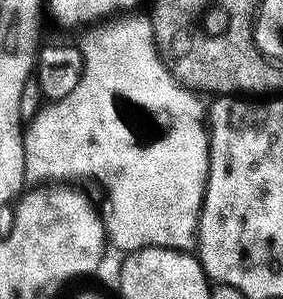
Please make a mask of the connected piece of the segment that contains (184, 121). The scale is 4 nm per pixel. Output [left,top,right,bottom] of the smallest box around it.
[22,17,208,253]

